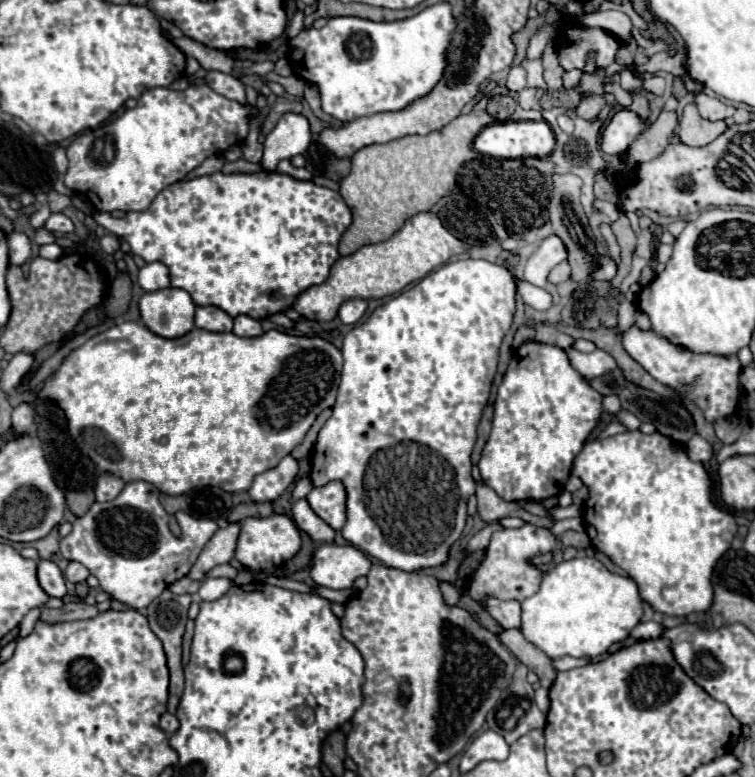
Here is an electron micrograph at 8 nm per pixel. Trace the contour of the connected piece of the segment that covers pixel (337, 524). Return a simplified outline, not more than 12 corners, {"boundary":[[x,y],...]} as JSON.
{"boundary":[[345,485],[313,487],[307,503],[335,531],[343,529]]}

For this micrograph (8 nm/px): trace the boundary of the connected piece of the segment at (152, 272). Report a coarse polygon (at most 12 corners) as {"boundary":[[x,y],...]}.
{"boundary":[[149,263],[139,271],[143,291],[169,287],[163,263]]}

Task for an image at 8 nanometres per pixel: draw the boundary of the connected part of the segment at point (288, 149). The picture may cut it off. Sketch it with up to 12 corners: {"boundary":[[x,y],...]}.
{"boundary":[[285,113],[263,141],[261,167],[305,153],[307,119]]}

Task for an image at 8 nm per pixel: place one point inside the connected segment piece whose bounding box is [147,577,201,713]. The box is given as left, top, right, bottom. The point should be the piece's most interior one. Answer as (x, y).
(167, 615)

